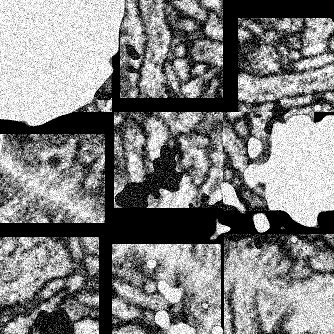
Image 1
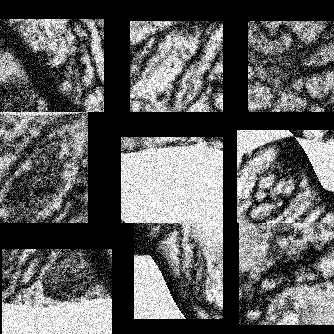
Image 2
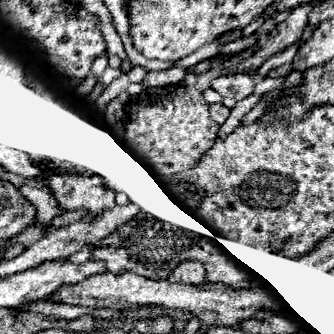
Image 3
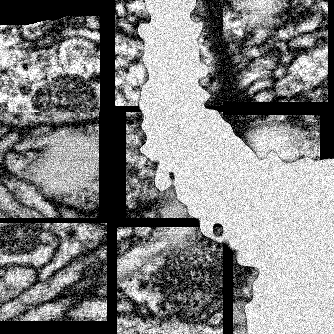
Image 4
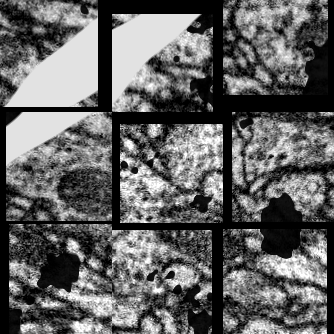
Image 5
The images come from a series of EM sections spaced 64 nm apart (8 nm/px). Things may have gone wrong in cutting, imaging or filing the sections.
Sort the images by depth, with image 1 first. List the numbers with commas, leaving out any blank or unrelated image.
1, 2, 5, 3, 4

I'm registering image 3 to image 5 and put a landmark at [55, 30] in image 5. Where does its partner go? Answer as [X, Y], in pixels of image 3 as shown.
[253, 73]

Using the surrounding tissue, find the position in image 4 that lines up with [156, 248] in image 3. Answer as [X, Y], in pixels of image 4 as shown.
[195, 281]

